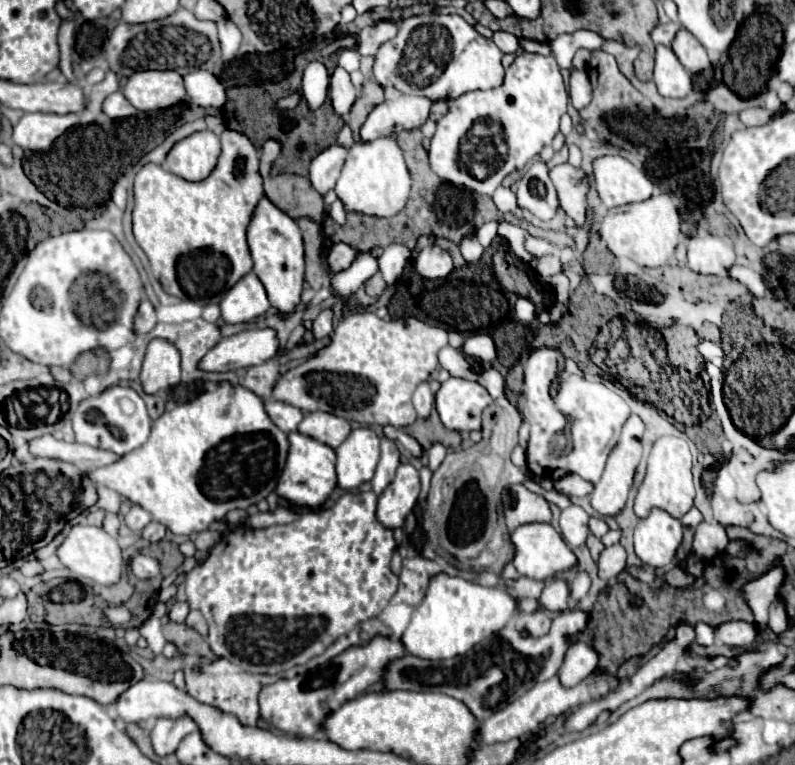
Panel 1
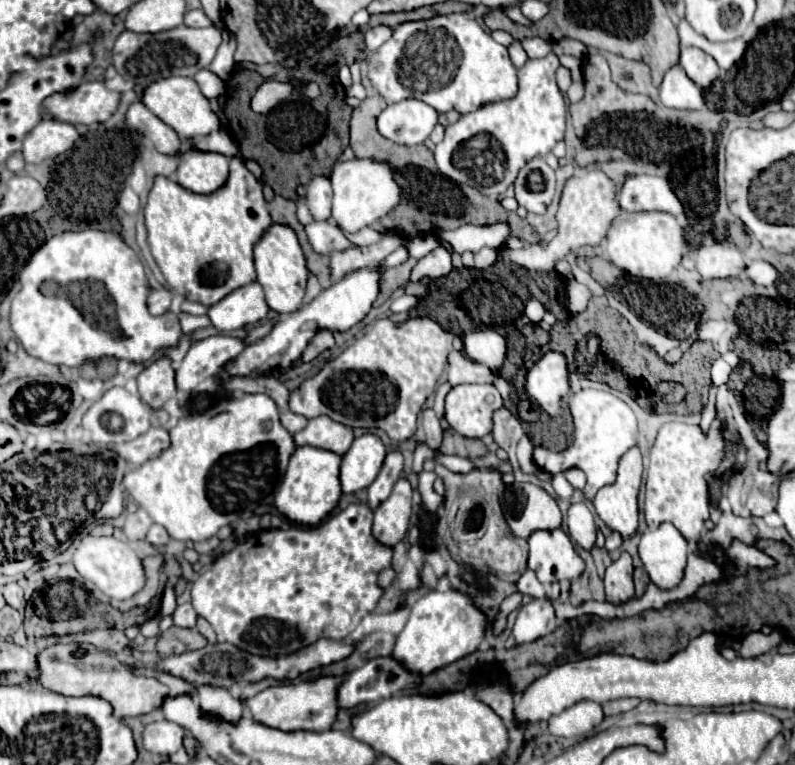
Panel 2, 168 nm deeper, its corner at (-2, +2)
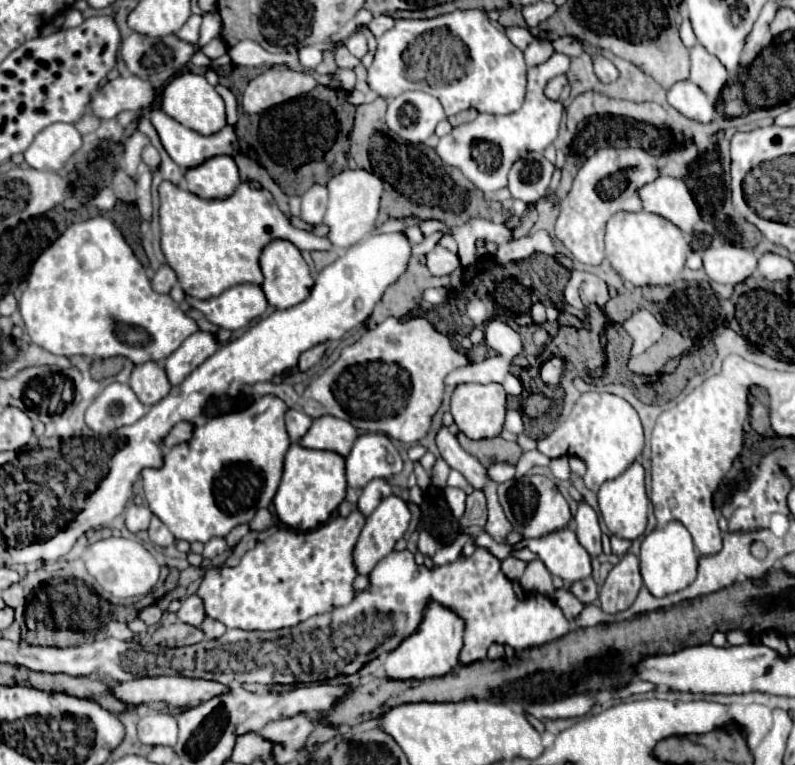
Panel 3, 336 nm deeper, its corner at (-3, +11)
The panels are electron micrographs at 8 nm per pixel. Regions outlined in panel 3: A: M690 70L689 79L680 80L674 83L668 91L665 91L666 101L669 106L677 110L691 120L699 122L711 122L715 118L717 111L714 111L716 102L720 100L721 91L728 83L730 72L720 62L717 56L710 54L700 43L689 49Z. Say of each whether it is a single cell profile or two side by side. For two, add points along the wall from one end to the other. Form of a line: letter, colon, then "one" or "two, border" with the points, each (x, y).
A: two, border (689, 79), (702, 90), (715, 102)

